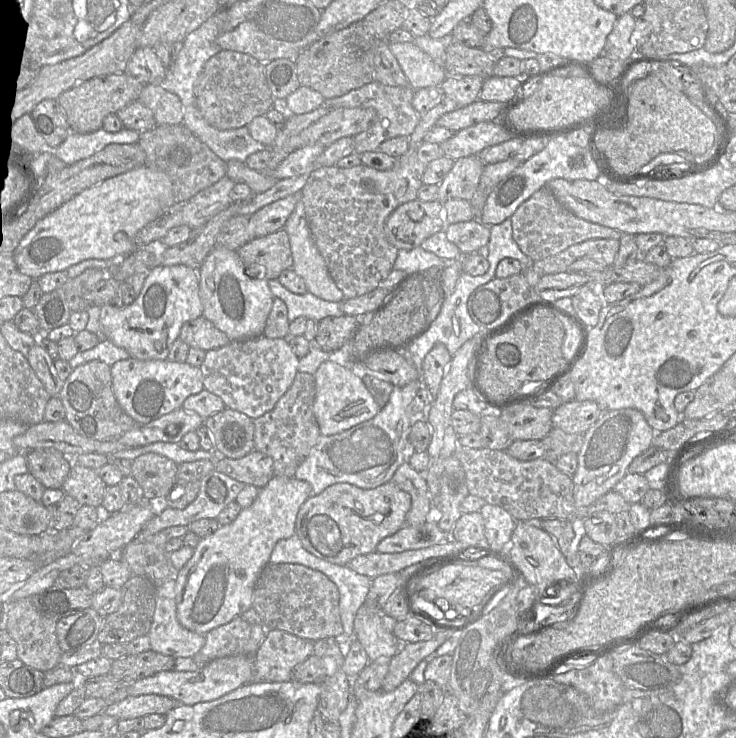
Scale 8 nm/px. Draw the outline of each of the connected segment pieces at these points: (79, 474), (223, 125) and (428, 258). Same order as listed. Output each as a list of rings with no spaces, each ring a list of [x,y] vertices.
[[[73,464],[61,489],[81,505],[100,508],[106,487],[97,470]]]
[[[221,50],[212,56],[205,63],[195,85],[197,106],[205,121],[217,129],[229,130],[247,126],[254,118],[272,109],[273,97],[265,79],[263,65],[263,62],[248,54],[231,50]]]
[[[418,246],[411,250],[399,250],[394,269],[405,272],[403,277],[409,277],[421,272],[433,272],[445,269],[451,261],[446,261],[432,252]]]

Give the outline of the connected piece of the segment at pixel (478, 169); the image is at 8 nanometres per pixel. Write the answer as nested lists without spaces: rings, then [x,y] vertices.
[[[476,156],[456,160],[452,169],[439,184],[439,199],[444,203],[451,199],[470,201],[473,197],[485,165]]]

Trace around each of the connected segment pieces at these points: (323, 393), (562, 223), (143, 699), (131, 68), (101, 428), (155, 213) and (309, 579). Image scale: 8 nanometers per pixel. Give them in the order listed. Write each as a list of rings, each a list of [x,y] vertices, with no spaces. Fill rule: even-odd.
[[[335,361],[323,362],[314,374],[316,393],[313,411],[321,435],[341,433],[372,419],[381,410],[361,379],[358,367],[346,367]]]
[[[548,187],[534,192],[511,216],[513,239],[520,250],[533,261],[556,255],[568,247],[591,239],[617,239],[624,234],[617,229],[605,227],[581,219],[563,207]]]
[[[156,694],[128,696],[119,702],[108,704],[103,713],[117,720],[143,718],[149,714],[166,715],[177,705],[176,700]]]
[[[137,47],[127,63],[125,72],[144,84],[161,85],[165,79],[166,67],[152,47]]]
[[[92,360],[74,368],[59,393],[65,410],[65,421],[81,436],[96,440],[117,440],[138,423],[121,408],[112,386],[111,366]]]
[[[142,166],[106,179],[41,218],[10,252],[10,266],[37,279],[87,259],[123,259],[137,250],[137,233],[174,204],[172,181],[163,171]]]
[[[267,564],[256,581],[251,608],[262,618],[266,630],[277,629],[310,641],[335,638],[342,642],[344,631],[339,613],[337,586],[317,570],[299,564]]]

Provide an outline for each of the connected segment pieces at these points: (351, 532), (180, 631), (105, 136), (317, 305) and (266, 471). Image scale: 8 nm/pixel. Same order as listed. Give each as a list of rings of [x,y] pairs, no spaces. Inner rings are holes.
[[[392,481],[374,489],[337,483],[303,503],[296,517],[295,534],[314,556],[346,566],[357,556],[375,552],[380,541],[403,528],[410,508],[410,495]]]
[[[175,575],[158,587],[148,636],[151,650],[173,658],[193,658],[205,643],[205,635],[185,628],[177,618]]]
[[[122,128],[115,133],[98,129],[91,133],[76,133],[70,131],[64,141],[57,147],[46,147],[66,165],[74,164],[101,151],[111,144],[134,144],[138,142],[140,133],[134,130]]]
[[[277,279],[267,280],[274,297],[281,299],[287,306],[289,322],[298,317],[305,317],[315,321],[328,316],[343,316],[341,303],[323,300],[310,292],[303,295],[294,294],[286,289]]]
[[[257,450],[239,459],[220,458],[215,461],[215,470],[259,489],[274,476],[273,460]]]

